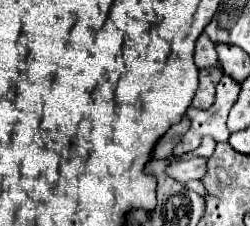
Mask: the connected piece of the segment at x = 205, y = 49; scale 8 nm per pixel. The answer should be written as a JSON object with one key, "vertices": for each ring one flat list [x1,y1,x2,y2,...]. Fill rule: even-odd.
{"vertices":[[201,33,199,39,197,39,195,65,197,65,199,69,207,69,207,67,217,67,217,69,221,69,219,57,217,57,217,53,215,53,215,45,213,45,213,41,209,41,209,37,207,37,205,33]]}

